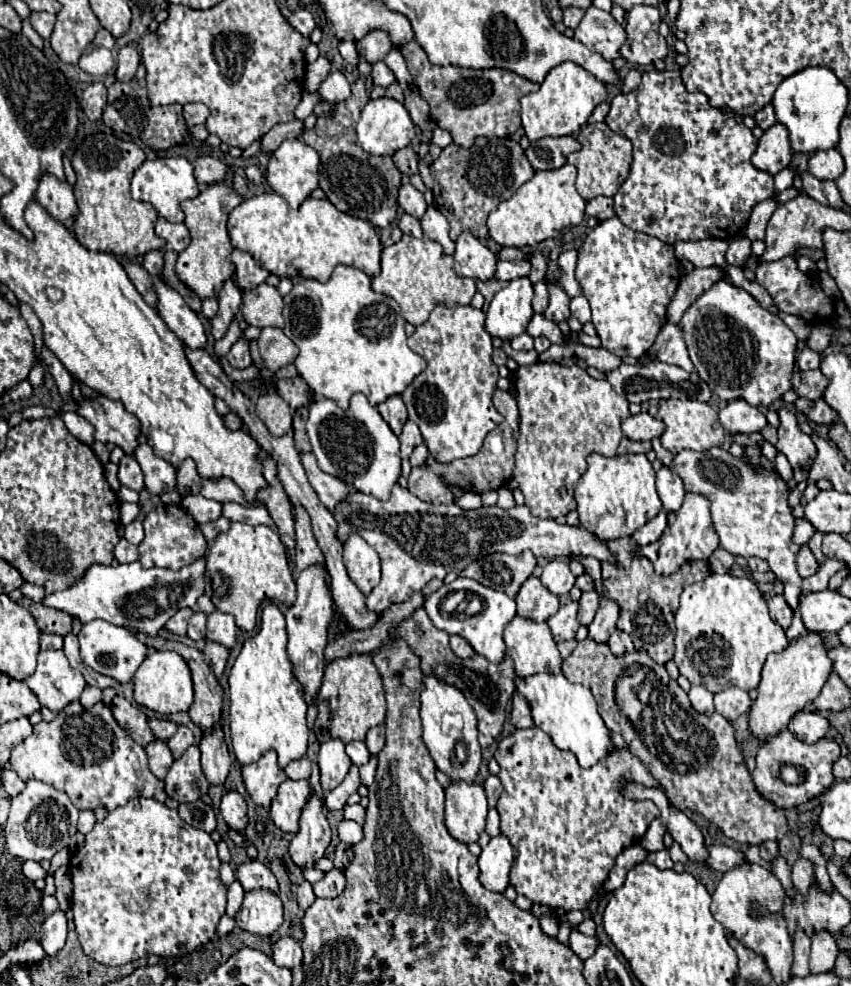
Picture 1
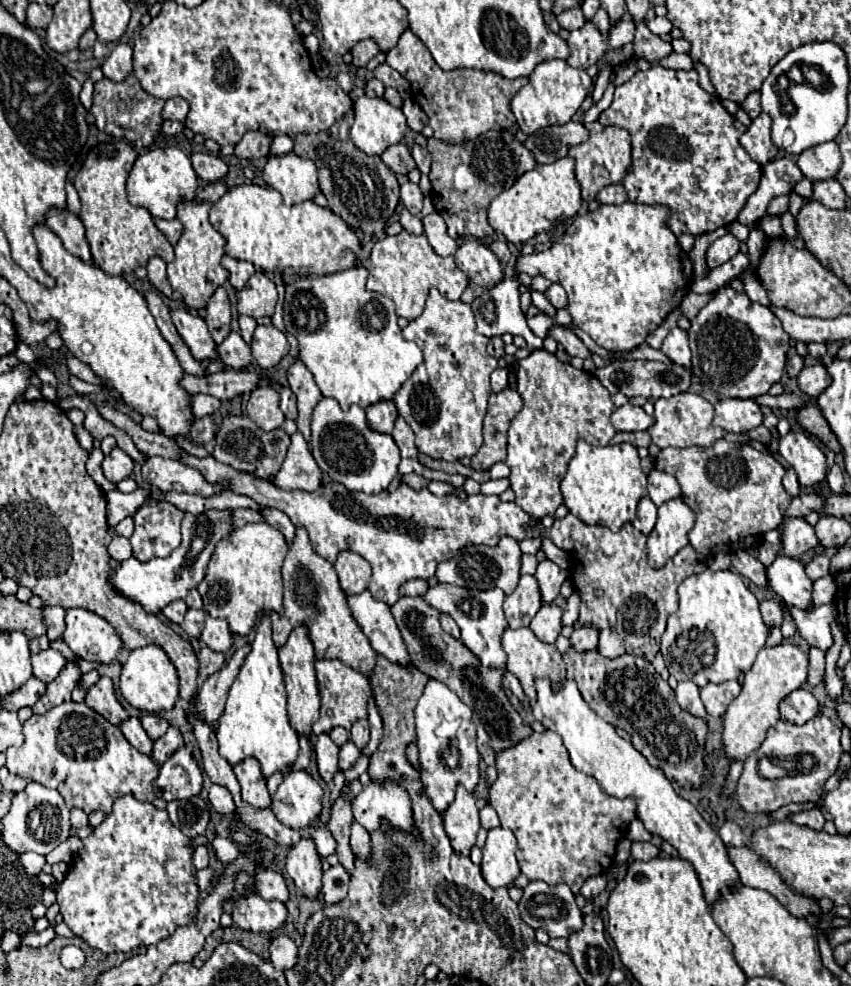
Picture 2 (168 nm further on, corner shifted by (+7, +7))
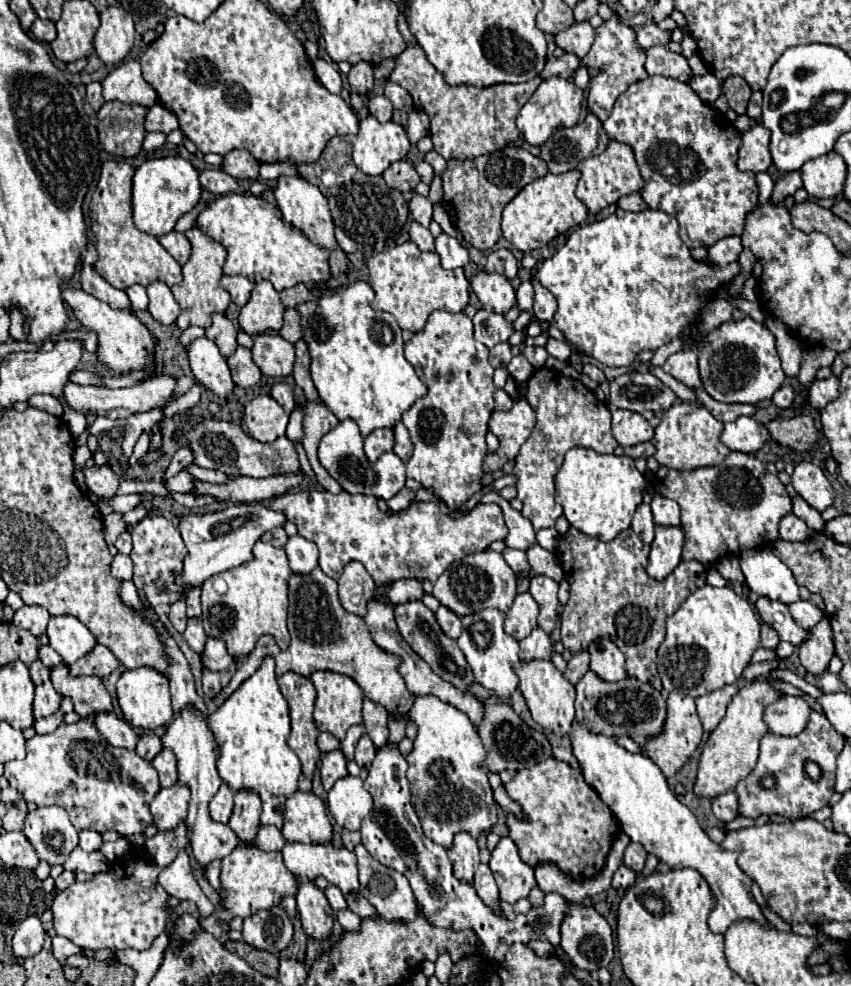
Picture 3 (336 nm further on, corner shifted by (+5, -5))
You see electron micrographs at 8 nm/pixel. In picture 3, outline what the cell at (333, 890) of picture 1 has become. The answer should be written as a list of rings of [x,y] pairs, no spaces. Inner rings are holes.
[[[340,910],[340,912],[336,912],[336,918],[338,918],[338,922],[342,924],[342,928],[348,930],[348,932],[358,932],[360,922],[362,922],[362,920],[360,920],[354,912],[350,912],[350,910]]]

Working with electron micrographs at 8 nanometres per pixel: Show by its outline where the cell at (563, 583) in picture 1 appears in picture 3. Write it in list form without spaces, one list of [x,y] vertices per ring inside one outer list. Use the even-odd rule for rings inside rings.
[[[534,576],[530,582],[530,590],[532,598],[538,602],[540,606],[540,614],[538,614],[538,626],[546,632],[552,634],[554,626],[556,626],[556,610],[560,606],[556,594],[558,594],[558,584],[548,578],[548,576]]]

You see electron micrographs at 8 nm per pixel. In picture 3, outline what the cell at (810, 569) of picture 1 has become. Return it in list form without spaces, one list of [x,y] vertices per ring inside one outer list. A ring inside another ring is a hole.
[[[792,512],[786,514],[780,520],[780,538],[790,540],[790,542],[798,542],[798,540],[808,540],[808,536],[814,534],[814,530],[810,530],[798,516],[794,516]]]

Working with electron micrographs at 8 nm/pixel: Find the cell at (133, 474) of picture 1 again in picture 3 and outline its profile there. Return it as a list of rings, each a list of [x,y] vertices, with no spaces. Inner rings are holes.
[[[110,466],[84,468],[84,480],[88,490],[102,498],[112,498],[120,486],[120,478]]]

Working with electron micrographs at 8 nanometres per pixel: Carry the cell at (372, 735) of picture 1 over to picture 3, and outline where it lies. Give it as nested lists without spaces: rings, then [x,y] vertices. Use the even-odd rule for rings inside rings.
[[[364,734],[362,738],[360,738],[360,742],[356,744],[356,752],[354,752],[354,762],[358,764],[358,766],[362,766],[362,768],[368,768],[370,766],[370,760],[374,760],[374,744],[372,744],[372,740]]]

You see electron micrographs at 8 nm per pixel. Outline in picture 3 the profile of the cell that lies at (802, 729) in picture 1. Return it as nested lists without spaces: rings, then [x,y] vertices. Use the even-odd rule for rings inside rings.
[[[780,696],[776,702],[766,706],[764,720],[770,734],[776,736],[798,736],[810,716],[810,706],[802,696]]]

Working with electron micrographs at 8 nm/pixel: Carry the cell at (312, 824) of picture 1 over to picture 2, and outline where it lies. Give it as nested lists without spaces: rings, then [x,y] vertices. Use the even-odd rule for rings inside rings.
[[[300,838],[292,848],[288,848],[286,870],[302,894],[308,898],[316,898],[320,894],[322,866],[316,844],[310,838]]]

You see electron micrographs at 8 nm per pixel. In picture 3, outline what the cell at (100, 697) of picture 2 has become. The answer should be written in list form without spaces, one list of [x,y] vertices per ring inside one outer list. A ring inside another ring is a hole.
[[[68,664],[50,668],[50,680],[58,694],[68,696],[80,716],[90,712],[112,712],[112,698],[98,676],[72,676]]]

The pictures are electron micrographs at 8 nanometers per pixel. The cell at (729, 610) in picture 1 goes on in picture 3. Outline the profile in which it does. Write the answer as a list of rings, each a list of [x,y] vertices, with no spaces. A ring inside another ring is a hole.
[[[702,586],[666,620],[666,638],[658,648],[658,674],[666,692],[692,698],[734,684],[758,648],[760,622],[750,602],[732,588]]]

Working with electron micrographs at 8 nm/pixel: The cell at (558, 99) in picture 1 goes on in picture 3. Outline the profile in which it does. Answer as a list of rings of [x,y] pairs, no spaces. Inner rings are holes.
[[[552,76],[544,80],[538,86],[538,90],[532,94],[532,98],[522,106],[516,118],[516,126],[528,144],[542,146],[558,128],[568,128],[578,122],[582,98],[584,98],[584,92],[572,80]]]

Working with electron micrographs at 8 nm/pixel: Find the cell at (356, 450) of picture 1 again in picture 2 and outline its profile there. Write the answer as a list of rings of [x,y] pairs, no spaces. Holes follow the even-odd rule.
[[[322,398],[312,410],[310,426],[310,450],[316,464],[324,474],[328,474],[334,482],[344,484],[348,490],[378,494],[388,488],[392,478],[398,474],[400,452],[394,438],[390,434],[372,430],[368,426],[364,408],[360,408],[358,404],[350,406],[350,410],[344,412],[334,398]]]

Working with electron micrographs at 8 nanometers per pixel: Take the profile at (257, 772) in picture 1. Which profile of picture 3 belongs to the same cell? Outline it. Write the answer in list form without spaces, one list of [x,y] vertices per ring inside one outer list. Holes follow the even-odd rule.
[[[236,792],[234,794],[234,812],[230,816],[228,826],[242,842],[254,842],[256,832],[260,828],[260,812],[262,804],[254,792]]]

